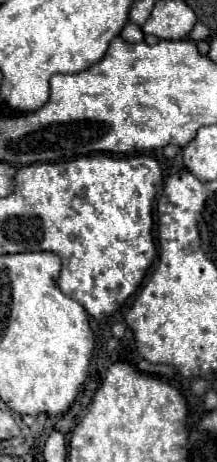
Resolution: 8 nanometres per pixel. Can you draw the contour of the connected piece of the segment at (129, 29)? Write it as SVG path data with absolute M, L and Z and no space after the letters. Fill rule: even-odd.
M128 22L121 32L121 37L130 43L144 41L145 34L140 26Z

